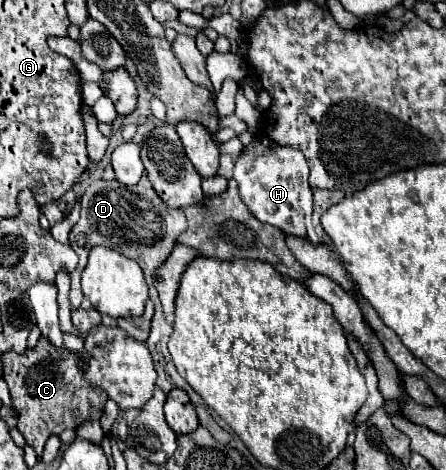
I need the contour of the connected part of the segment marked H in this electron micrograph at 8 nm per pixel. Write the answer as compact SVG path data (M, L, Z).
M256 136L234 164L234 180L248 212L262 224L270 224L282 230L286 236L306 238L304 218L312 214L312 188L308 184L308 164L300 150L292 146L280 146L266 136Z

